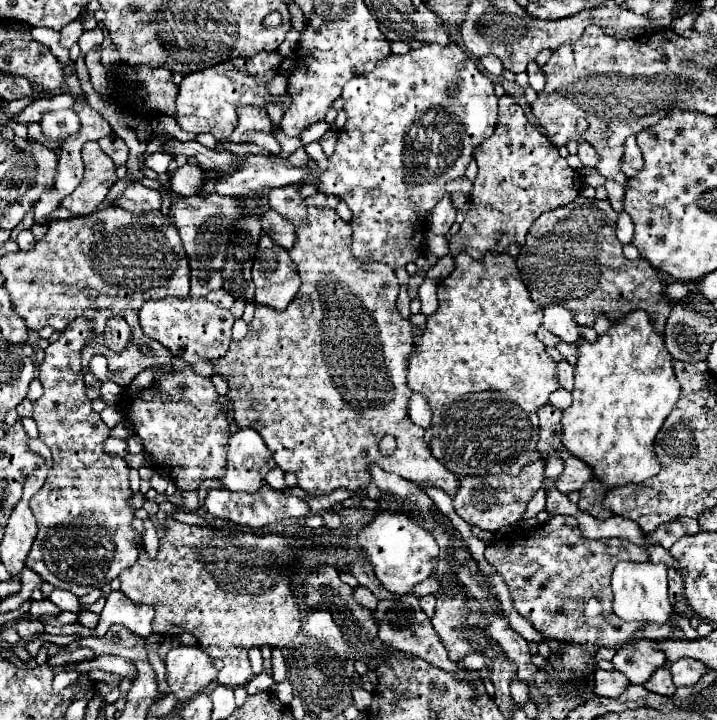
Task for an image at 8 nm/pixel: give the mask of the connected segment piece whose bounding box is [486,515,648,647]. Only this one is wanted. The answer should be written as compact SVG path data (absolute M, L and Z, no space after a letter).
M554 515L530 531L516 529L506 539L496 539L486 547L486 559L508 583L516 611L546 637L612 647L626 643L634 631L644 627L628 625L612 613L610 582L614 565L623 559L648 561L646 551L628 539L586 541L574 517Z

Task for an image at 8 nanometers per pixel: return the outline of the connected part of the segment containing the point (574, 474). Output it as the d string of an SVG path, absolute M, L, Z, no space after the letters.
M568 457L564 461L564 471L556 481L556 487L562 493L570 493L570 491L578 491L586 481L592 479L592 471L588 469L588 465L584 465L580 459L576 457Z

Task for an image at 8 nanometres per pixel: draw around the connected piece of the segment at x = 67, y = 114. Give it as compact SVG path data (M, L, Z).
M64 109L64 111L44 113L40 127L48 139L62 139L64 141L68 135L72 135L80 129L80 121L72 109Z

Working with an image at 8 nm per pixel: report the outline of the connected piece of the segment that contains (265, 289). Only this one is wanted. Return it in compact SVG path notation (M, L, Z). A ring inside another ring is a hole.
M262 235L258 243L258 253L252 265L252 281L256 287L254 301L276 311L288 307L300 287L300 277L288 257L288 251L276 247L268 235Z

